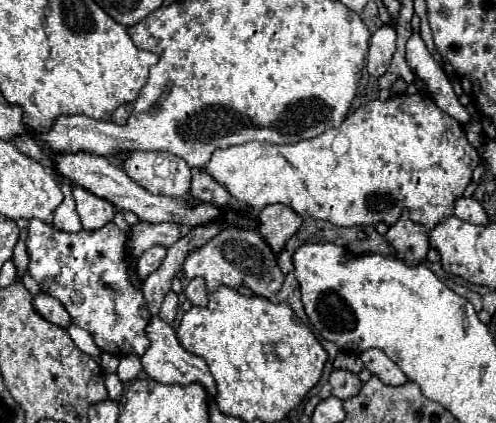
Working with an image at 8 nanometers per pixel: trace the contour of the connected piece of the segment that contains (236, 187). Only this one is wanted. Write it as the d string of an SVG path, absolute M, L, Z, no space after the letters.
M401 94L387 100L371 100L351 112L339 130L327 130L297 144L277 146L251 142L215 150L207 172L223 184L241 206L249 206L255 212L269 204L287 204L303 218L311 216L335 226L375 226L379 222L391 226L399 220L403 210L409 210L415 224L423 224L431 230L453 214L455 200L463 196L477 164L479 156L469 144L465 128L455 118L439 110L435 100L427 94Z

